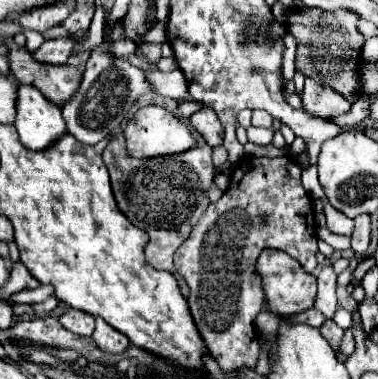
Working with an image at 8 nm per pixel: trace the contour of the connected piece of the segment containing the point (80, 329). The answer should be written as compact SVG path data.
M65 311L61 317L59 317L59 321L61 321L61 325L67 329L67 331L71 331L71 333L75 333L75 335L85 335L85 337L89 337L91 333L93 333L93 329L95 329L95 319L93 319L93 315L87 315L87 313L83 313L83 311Z

